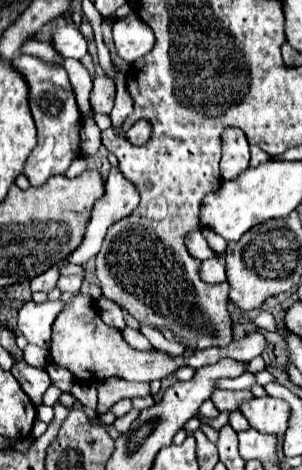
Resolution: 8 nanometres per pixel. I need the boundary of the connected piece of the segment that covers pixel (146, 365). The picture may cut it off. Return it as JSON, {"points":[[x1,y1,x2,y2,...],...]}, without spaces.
{"points":[[75,293,73,297,69,297,69,301,65,301,65,309,57,315,57,319,53,323,49,353,51,353,53,363,69,369,77,381,101,383,109,377,119,377,125,381,147,381,149,383,153,379,163,379,163,377,171,375,181,365,191,365,193,369,199,369,199,367,215,363,223,357,231,357,237,361,251,361,253,357,261,355,265,351,265,347,267,347,265,337,259,331,253,331,245,339,233,341,227,347,221,347,221,349,211,347,205,351,195,351,191,357,183,357,183,355,171,357,161,351,153,351,153,353,137,351,125,341,125,337,119,329,103,323,103,319,95,307,95,299,91,295]]}

